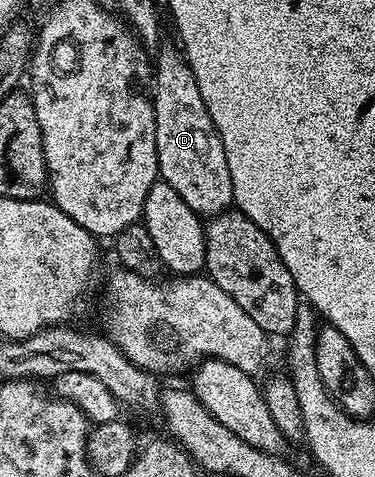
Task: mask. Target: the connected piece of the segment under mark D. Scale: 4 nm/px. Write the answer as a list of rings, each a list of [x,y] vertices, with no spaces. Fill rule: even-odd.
[[[160,42],[153,57],[154,135],[160,180],[177,190],[177,195],[196,214],[203,217],[218,215],[228,210],[232,197],[232,178],[225,158],[219,131],[209,117],[208,109],[197,88],[192,69],[184,59],[182,50],[174,43]]]

